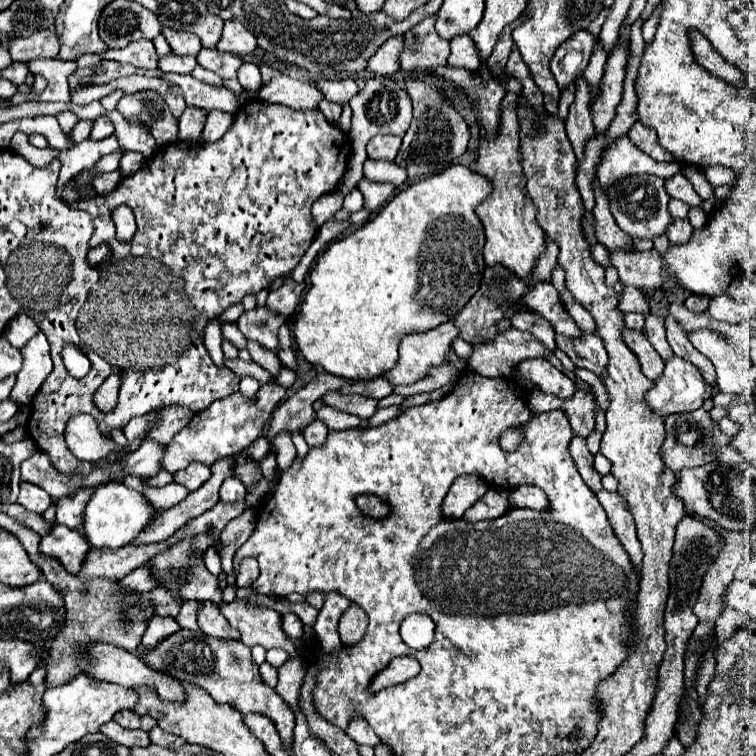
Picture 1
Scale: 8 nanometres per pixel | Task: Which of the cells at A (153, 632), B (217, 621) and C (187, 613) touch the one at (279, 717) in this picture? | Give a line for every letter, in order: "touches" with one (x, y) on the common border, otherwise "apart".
A: touches (159, 642)
B: touches (214, 636)
C: touches (189, 629)

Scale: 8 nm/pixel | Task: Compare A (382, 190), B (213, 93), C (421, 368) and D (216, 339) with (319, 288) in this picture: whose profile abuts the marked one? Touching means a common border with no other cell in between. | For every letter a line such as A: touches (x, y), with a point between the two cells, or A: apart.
A: touches (384, 205)
B: apart
C: touches (410, 335)
D: apart

